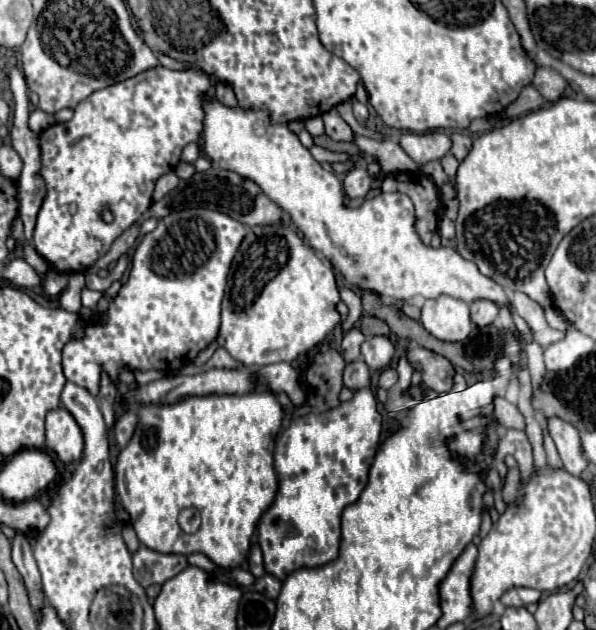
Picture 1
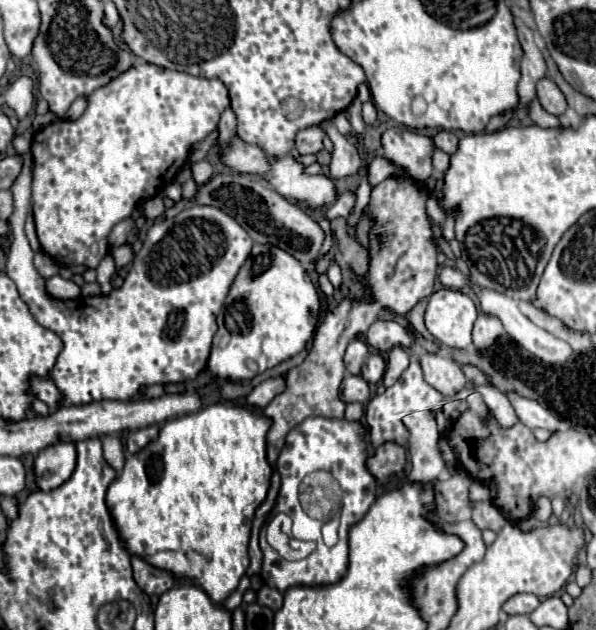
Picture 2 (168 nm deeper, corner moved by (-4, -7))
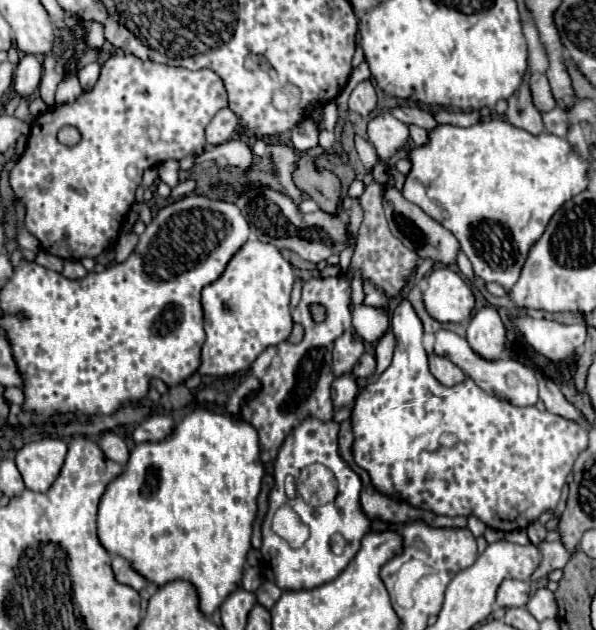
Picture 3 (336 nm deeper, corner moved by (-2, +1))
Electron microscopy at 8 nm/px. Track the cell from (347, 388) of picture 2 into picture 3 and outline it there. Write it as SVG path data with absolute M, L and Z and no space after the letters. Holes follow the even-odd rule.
M343 374L343 376L337 376L335 382L333 382L333 404L335 404L335 410L343 408L343 406L351 406L357 398L357 382L353 378L353 374Z

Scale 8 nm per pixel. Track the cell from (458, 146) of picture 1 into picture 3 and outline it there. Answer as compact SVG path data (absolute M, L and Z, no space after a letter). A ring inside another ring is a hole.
M397 106L397 108L393 108L393 110L391 110L391 114L393 114L397 120L405 122L407 126L415 124L415 126L425 128L427 132L431 132L431 130L435 130L435 128L439 126L439 122L433 118L433 114L431 114L431 112L425 112L425 110L421 110L421 108Z

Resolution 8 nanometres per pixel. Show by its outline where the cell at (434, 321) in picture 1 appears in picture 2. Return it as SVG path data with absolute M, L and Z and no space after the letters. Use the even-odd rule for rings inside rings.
M443 290L431 294L425 326L441 342L453 348L471 346L471 328L477 318L475 302L461 290Z

